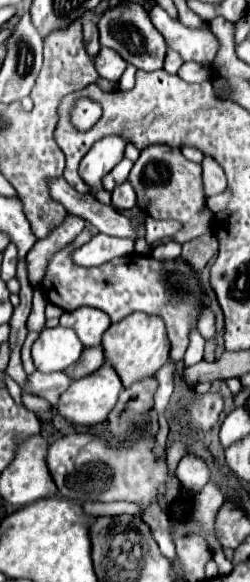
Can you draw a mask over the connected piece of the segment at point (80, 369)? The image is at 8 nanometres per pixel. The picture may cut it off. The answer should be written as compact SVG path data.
M93 346L93 348L85 348L81 358L77 360L77 364L69 366L65 372L69 372L69 376L73 376L73 380L81 378L81 376L89 376L91 372L95 372L97 368L103 366L103 348L101 346Z

